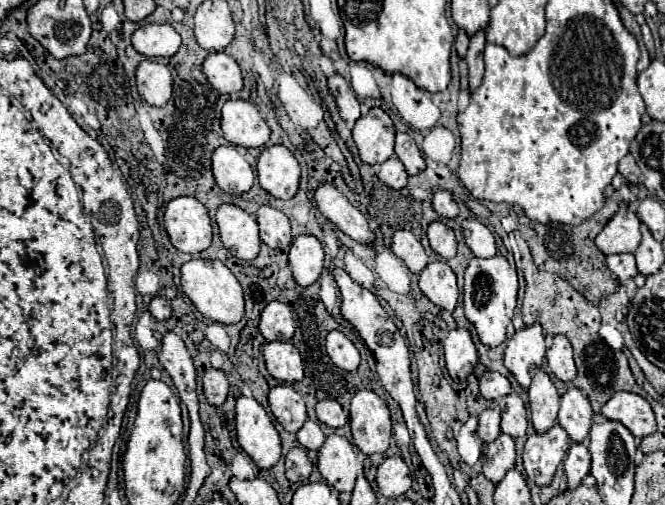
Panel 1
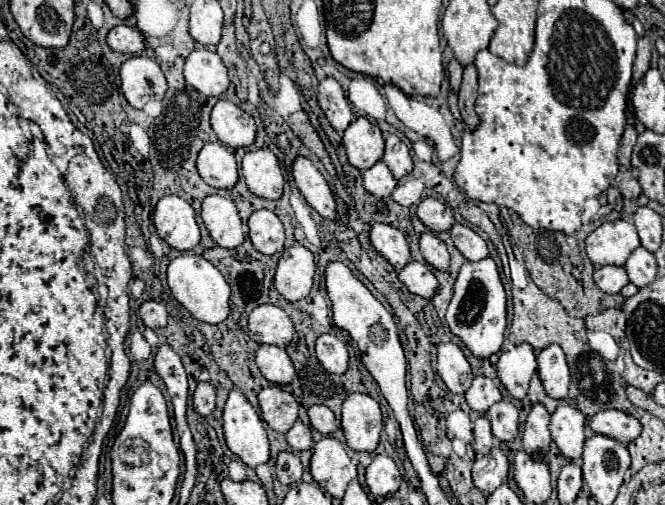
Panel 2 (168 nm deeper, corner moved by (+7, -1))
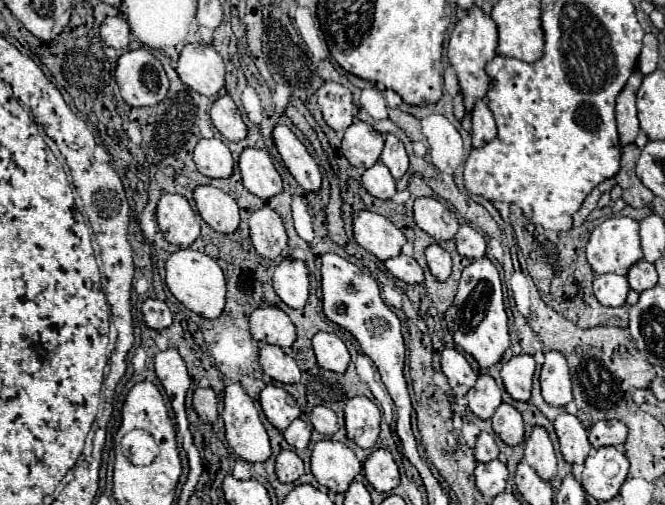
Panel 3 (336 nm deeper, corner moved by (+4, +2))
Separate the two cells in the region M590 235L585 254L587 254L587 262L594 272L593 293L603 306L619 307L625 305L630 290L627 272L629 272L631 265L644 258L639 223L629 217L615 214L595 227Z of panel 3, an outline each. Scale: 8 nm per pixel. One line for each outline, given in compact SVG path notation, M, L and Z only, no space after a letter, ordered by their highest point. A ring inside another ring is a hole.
M616 215L604 220L593 229L585 248L587 262L594 274L617 273L627 275L631 265L644 258L640 242L640 225L629 217Z
M594 274L592 286L595 297L603 306L619 307L626 304L626 297L630 290L626 275Z

